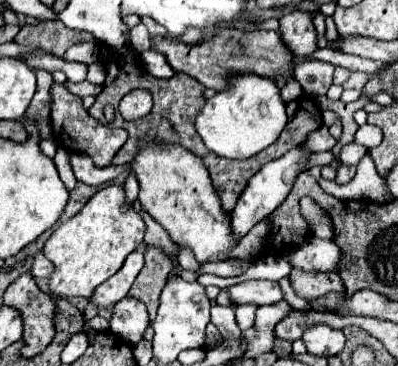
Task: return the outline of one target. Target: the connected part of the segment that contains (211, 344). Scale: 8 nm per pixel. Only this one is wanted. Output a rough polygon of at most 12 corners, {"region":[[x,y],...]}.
{"region":[[210,322],[206,327],[205,346],[218,347],[223,342],[218,328]]}

